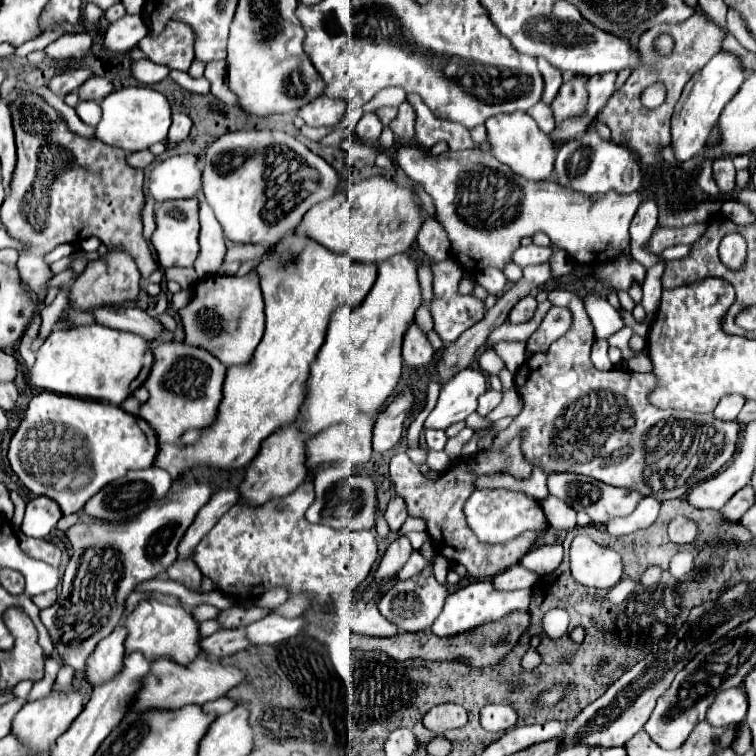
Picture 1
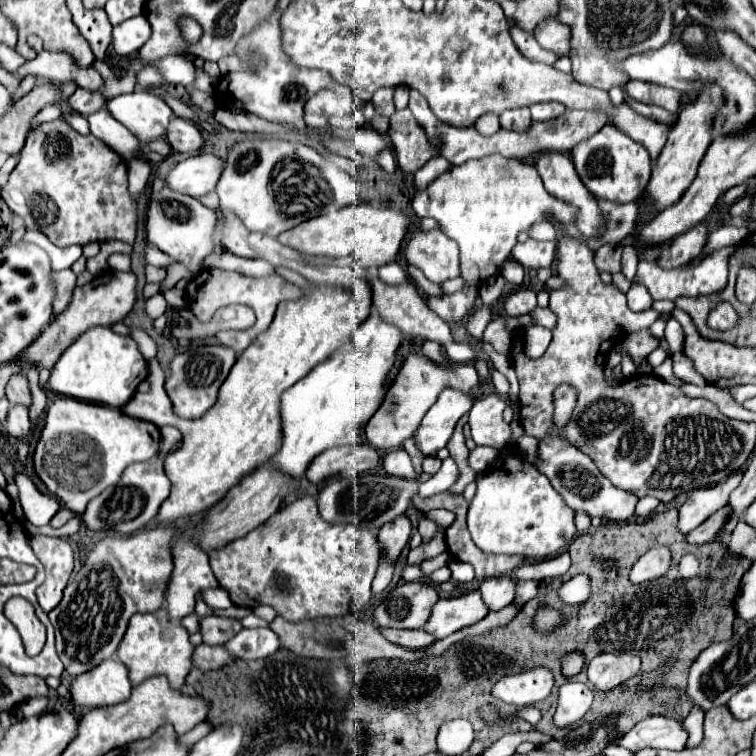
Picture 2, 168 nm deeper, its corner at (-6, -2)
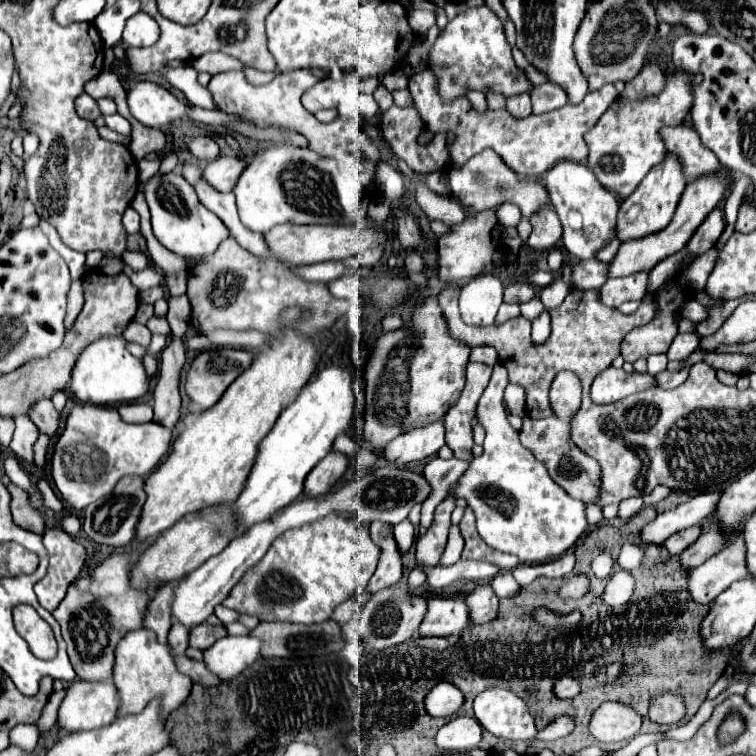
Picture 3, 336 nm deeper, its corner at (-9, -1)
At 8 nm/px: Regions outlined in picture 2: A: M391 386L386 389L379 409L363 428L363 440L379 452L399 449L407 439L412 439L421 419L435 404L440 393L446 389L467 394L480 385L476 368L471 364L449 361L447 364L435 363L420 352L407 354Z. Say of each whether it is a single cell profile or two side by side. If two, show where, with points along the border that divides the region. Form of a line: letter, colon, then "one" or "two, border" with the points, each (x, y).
A: one

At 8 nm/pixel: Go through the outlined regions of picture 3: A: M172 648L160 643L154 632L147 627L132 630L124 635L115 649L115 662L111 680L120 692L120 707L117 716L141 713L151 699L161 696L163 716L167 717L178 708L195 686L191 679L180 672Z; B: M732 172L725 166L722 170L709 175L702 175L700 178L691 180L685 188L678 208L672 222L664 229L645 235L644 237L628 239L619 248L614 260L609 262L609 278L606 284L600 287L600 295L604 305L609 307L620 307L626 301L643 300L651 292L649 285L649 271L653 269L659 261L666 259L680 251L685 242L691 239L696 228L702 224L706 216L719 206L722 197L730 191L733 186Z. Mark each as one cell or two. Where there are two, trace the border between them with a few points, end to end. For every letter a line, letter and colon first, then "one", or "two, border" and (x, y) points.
A: one
B: two, border (648, 272), (642, 270), (625, 276), (609, 278)

